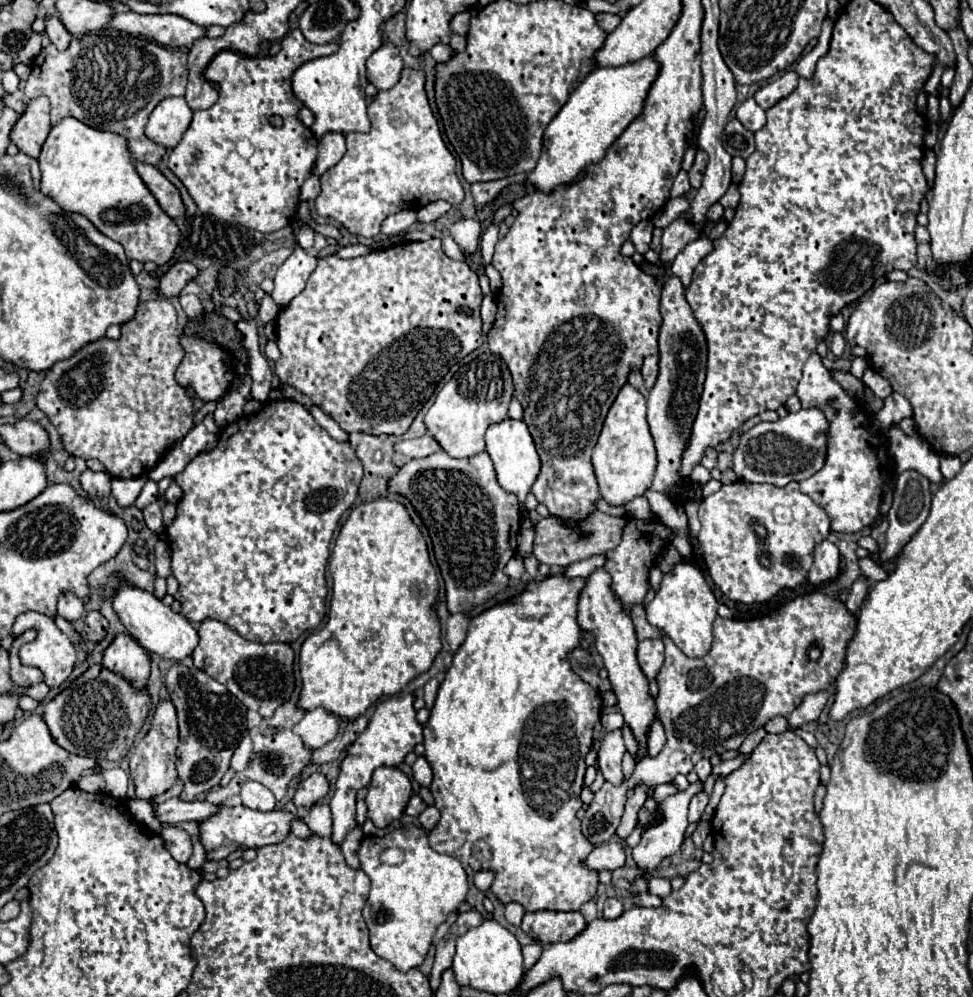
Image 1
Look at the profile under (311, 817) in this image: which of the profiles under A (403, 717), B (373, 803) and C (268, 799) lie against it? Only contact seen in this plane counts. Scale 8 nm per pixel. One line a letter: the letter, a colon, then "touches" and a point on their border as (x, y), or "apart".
A: touches (331, 819)
B: apart
C: apart

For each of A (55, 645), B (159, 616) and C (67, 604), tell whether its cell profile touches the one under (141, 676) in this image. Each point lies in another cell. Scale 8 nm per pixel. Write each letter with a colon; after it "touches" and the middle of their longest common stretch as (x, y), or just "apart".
A: apart
B: touches (139, 644)
C: apart

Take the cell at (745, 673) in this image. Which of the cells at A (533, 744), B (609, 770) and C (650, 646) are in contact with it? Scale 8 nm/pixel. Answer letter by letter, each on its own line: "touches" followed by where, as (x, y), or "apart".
A: touches (585, 835)
B: touches (613, 784)
C: touches (664, 656)

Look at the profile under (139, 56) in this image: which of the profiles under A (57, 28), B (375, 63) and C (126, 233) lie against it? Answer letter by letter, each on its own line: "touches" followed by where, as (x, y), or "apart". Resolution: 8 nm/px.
A: touches (64, 49)
B: apart
C: touches (100, 129)

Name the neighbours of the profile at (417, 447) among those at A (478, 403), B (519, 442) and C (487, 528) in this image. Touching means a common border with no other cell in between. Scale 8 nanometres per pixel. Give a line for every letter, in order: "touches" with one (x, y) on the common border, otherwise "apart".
A: touches (436, 440)
B: apart
C: touches (429, 455)

